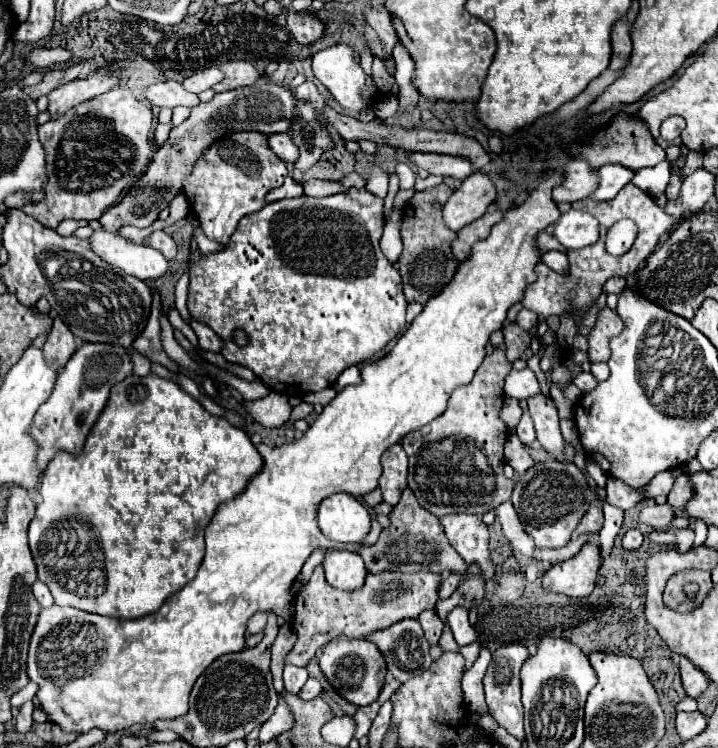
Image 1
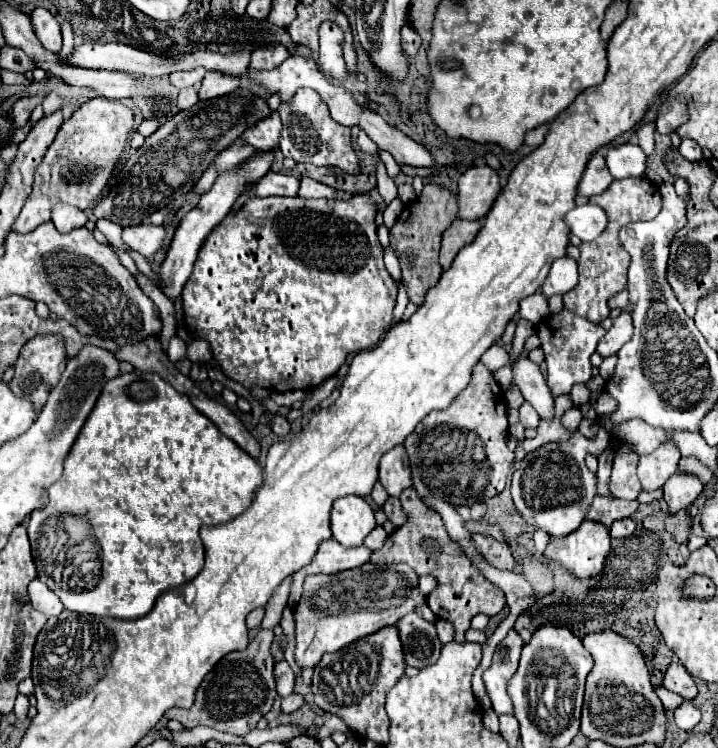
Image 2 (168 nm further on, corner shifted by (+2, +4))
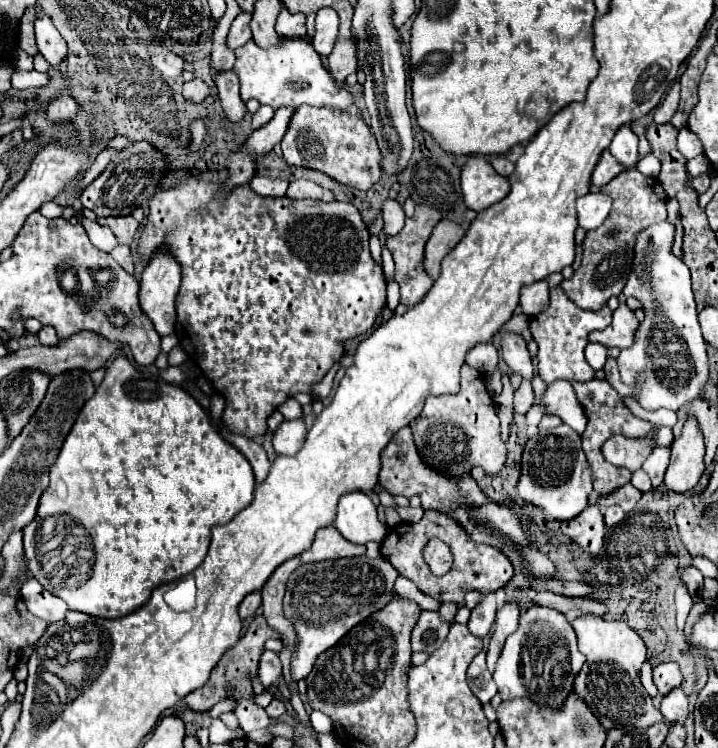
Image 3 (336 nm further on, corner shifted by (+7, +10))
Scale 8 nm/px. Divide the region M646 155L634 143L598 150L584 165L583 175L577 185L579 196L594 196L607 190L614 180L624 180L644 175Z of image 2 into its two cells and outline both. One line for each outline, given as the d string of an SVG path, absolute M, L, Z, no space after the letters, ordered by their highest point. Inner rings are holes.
M625 143L604 150L608 172L614 180L624 180L644 175L646 155L641 147L634 143Z
M598 150L593 153L587 165L584 165L576 191L579 196L590 197L600 194L614 181L608 172L604 155L603 150Z

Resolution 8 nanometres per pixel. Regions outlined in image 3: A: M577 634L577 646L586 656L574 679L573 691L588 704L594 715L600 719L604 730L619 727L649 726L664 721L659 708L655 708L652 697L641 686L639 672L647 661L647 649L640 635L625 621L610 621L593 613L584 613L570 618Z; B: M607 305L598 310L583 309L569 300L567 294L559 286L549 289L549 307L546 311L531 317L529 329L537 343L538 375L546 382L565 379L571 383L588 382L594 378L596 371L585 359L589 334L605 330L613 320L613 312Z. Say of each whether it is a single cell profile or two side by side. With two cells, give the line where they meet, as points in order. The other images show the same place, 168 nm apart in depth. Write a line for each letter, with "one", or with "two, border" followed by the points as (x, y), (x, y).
A: one
B: one

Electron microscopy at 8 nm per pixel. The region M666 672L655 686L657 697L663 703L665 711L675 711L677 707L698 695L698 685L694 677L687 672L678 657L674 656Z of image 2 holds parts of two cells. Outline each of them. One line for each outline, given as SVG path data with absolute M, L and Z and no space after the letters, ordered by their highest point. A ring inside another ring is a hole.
M674 656L666 672L660 678L660 685L670 692L675 692L683 698L691 699L698 695L698 685L694 677L687 672L678 657Z
M656 685L655 691L657 693L657 697L661 700L661 703L663 703L665 711L675 711L677 707L681 706L681 704L688 702L688 699L683 698L683 696L679 696L679 694L675 694L675 692L666 690L661 685Z

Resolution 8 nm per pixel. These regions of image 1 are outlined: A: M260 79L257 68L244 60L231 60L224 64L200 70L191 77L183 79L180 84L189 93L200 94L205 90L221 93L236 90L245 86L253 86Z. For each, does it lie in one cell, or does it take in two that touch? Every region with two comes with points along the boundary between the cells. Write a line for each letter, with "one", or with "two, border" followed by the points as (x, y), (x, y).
A: two, border (219, 67), (223, 77), (211, 88)

